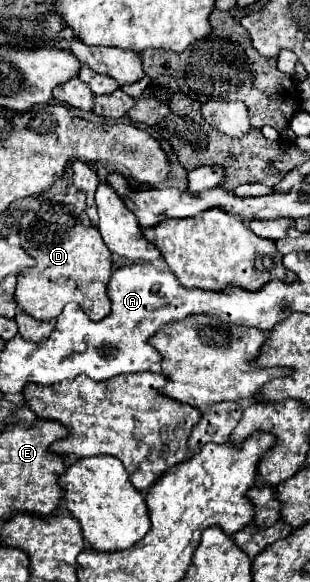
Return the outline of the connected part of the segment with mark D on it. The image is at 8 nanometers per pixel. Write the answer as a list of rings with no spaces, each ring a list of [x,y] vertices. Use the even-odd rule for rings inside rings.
[[[73,212],[69,214],[69,224],[63,226],[61,222],[65,220],[51,220],[41,214],[27,228],[19,230],[21,248],[35,260],[35,266],[17,276],[17,306],[35,320],[53,320],[67,302],[77,302],[91,320],[101,320],[109,314],[107,282],[113,264],[111,252],[105,248],[97,230],[91,228],[89,218],[77,218]]]

